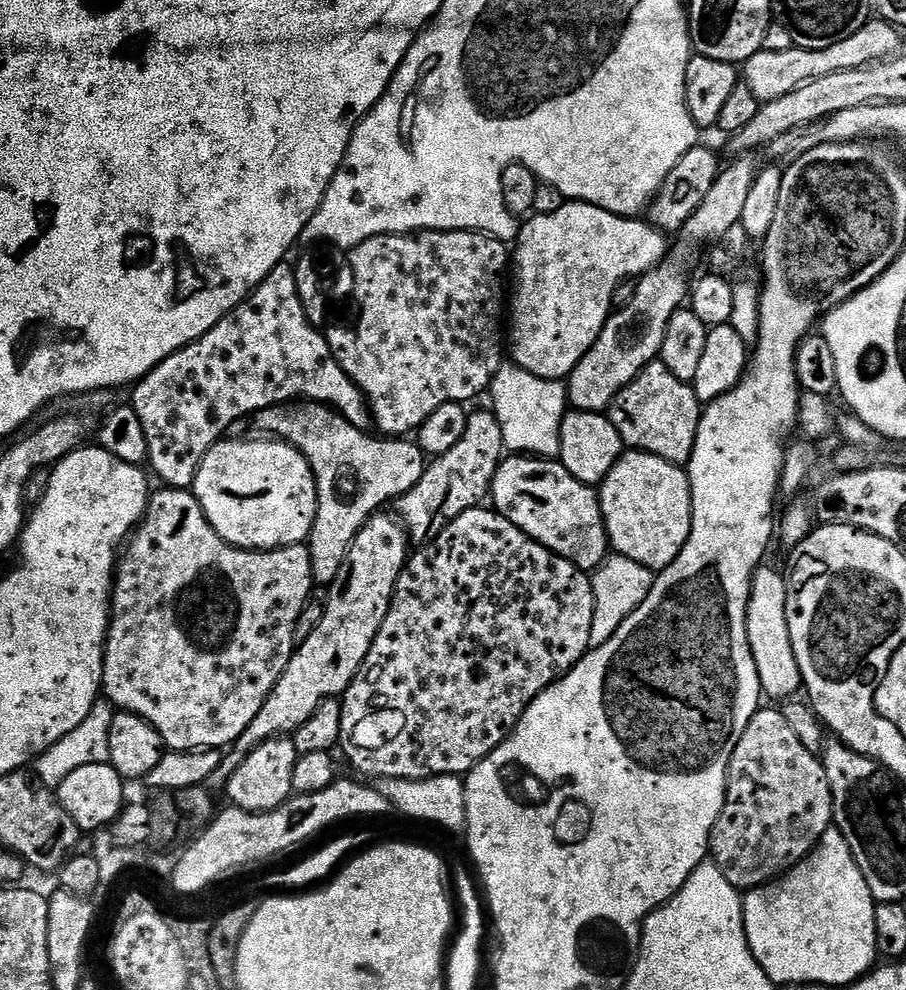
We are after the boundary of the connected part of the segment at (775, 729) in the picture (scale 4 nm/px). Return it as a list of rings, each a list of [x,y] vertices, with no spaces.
[[[767,706],[761,707],[754,714],[754,718],[750,718],[750,722],[746,726],[742,738],[738,738],[738,746],[734,746],[734,754],[730,758],[728,793],[724,799],[722,814],[718,814],[718,822],[714,822],[714,830],[710,841],[711,863],[716,864],[718,870],[722,870],[722,874],[726,874],[726,882],[730,882],[730,886],[741,890],[759,888],[761,884],[769,883],[783,876],[800,860],[806,859],[822,838],[822,834],[826,834],[826,830],[831,827],[833,827],[832,784],[826,778],[826,770],[821,757],[817,753],[806,750],[806,746],[802,746],[802,742],[798,742],[798,737],[794,734],[794,730],[790,730],[790,722],[786,722],[783,711],[776,709],[775,712],[774,709],[767,708]]]

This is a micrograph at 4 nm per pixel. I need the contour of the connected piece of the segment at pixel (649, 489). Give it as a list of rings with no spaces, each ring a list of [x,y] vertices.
[[[628,450],[612,467],[598,491],[608,543],[619,555],[634,558],[634,562],[653,570],[670,566],[678,558],[682,546],[686,546],[686,538],[690,538],[692,525],[692,491],[687,471],[681,465],[666,462],[649,452]]]

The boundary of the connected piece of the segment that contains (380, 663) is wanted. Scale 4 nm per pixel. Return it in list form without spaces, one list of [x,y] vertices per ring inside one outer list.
[[[477,506],[466,510],[462,514],[458,514],[458,518],[454,518],[454,522],[450,522],[442,530],[442,534],[438,534],[438,538],[434,538],[429,544],[417,547],[415,551],[409,555],[407,564],[402,569],[400,577],[397,580],[396,590],[393,594],[392,604],[389,612],[385,616],[385,620],[381,624],[373,644],[370,646],[369,653],[366,654],[365,660],[362,662],[360,669],[357,670],[356,677],[350,682],[347,690],[342,695],[342,726],[340,727],[339,751],[344,751],[344,756],[361,772],[359,775],[364,778],[372,778],[368,776],[376,776],[380,780],[429,780],[432,776],[459,776],[471,772],[472,768],[478,762],[482,762],[489,754],[495,750],[503,740],[512,733],[516,723],[522,718],[522,714],[528,709],[528,704],[533,700],[539,692],[545,692],[555,680],[559,680],[580,661],[587,652],[592,648],[590,642],[590,626],[594,626],[594,586],[592,585],[592,576],[582,571],[578,566],[574,566],[566,558],[555,556],[549,548],[542,546],[534,538],[530,538],[522,530],[518,530],[518,526],[514,526],[514,522],[510,522],[505,516],[493,510],[488,506]]]

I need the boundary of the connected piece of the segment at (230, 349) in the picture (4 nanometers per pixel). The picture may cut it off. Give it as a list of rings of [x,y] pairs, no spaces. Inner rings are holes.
[[[285,262],[280,264],[259,286],[254,288],[252,295],[243,304],[240,304],[233,312],[227,312],[205,336],[198,338],[192,344],[187,344],[185,348],[180,348],[174,355],[167,356],[153,372],[149,372],[143,380],[139,381],[131,389],[131,392],[133,392],[130,407],[138,414],[138,422],[142,422],[142,430],[146,430],[147,463],[149,465],[152,464],[157,478],[161,480],[159,483],[169,488],[191,489],[192,483],[196,481],[198,466],[202,462],[202,458],[206,458],[206,454],[218,441],[225,439],[226,433],[231,429],[232,425],[241,423],[245,419],[243,416],[248,416],[248,418],[255,417],[256,413],[266,410],[275,404],[287,404],[297,400],[315,400],[316,403],[326,404],[329,408],[339,412],[355,428],[371,429],[374,421],[372,413],[368,411],[368,401],[364,399],[357,384],[346,374],[346,370],[342,370],[342,366],[336,360],[335,352],[328,345],[327,335],[323,331],[320,333],[320,331],[321,329],[317,325],[308,321],[306,314],[302,310],[302,302],[298,298],[295,267],[291,263]]]

